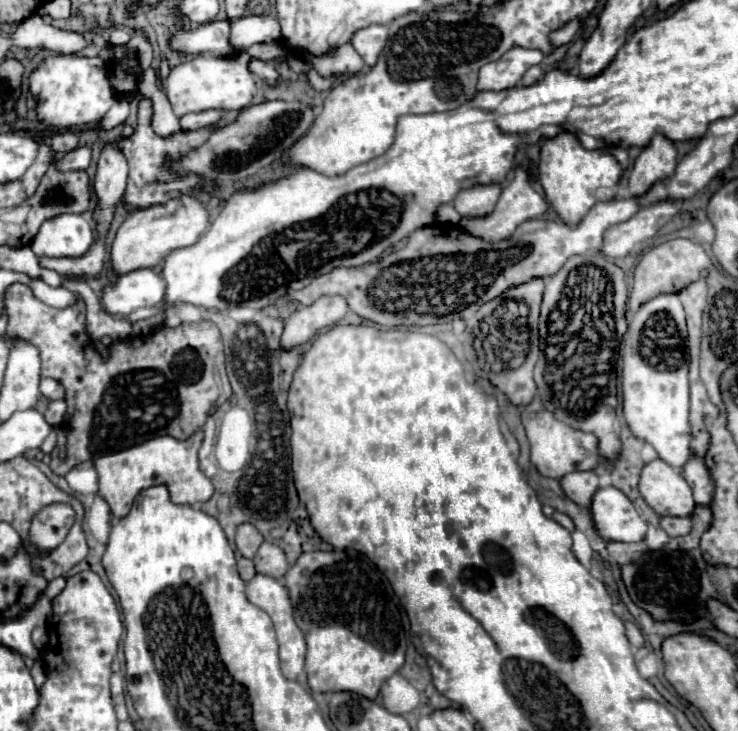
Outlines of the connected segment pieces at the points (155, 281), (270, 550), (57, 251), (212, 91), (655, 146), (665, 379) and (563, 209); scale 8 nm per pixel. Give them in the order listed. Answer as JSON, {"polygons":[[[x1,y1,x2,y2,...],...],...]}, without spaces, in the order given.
{"polygons":[[[146,268,146,270,134,270,128,274,122,274,116,278,116,282,112,286,104,288,104,310,110,314,122,314,128,316,138,308,150,308,156,306,164,300,164,292,166,292,166,282,162,280,160,274,156,274,154,270]],[[264,542,258,550,258,554,254,556,254,566,256,566,258,574,270,576,274,580,282,580,288,570,284,552,280,552,280,548,276,548,274,544,268,544,268,542]],[[54,216,40,226,40,232,34,236,30,248,36,256,82,256,94,240,94,234,88,222,76,216]],[[254,44,252,48,242,50,236,56,228,58,214,58,214,56,198,56,192,62,184,62,172,68,170,76,166,78,164,90,172,104,176,116,184,116,188,112,204,112,210,108,218,110,244,110,252,104,256,94,256,76,250,72,248,64,252,60,268,60,280,56,282,50,278,44]],[[656,134,650,144,640,152,630,174,630,194,644,194,654,182,672,176,676,168,676,146,662,134]],[[660,294,640,306,622,338,622,360,622,410,630,432,636,438,652,444,666,464,672,468,682,468,692,456,692,450,688,428,688,334,684,308,678,300,678,294]],[[560,132,554,138,546,138,540,148,538,180,546,192,548,202,556,208,558,216,566,224,578,224,592,204,600,200,612,200,622,176,618,160,606,150,586,150,572,132]]]}

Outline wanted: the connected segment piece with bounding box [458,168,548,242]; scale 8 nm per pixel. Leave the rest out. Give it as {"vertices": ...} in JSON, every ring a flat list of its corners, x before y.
{"vertices":[[516,168,512,172,512,178,504,184,502,194,500,194,492,214,486,214,486,216,480,216,480,218,476,218,476,216,474,218,462,218,458,222,458,226,464,228,464,232,468,232,468,234,472,234,472,236,476,236,484,242,500,242,500,240,506,240,508,236,512,236,516,226,520,226,524,220,542,216,546,210,548,210,548,202,530,186,526,172]]}

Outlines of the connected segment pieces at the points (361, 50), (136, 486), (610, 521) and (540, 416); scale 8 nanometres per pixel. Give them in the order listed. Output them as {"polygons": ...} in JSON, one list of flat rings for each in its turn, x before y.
{"polygons":[[[368,26,356,32,352,38,352,46,368,66,374,66,378,62,378,56,386,46,386,42,388,42,386,26]],[[198,430,184,442,172,436,158,436,124,452,100,456,100,460,94,460,94,468,98,472,98,496,108,502,112,516,124,518,130,512,136,494,158,484,168,488,174,504,192,506,206,502,214,494,214,486,210,478,206,478,198,468,198,450,202,446,202,438,202,430]],[[600,488,590,504,594,528,606,542,640,542,648,524,618,488]],[[538,396,534,398,534,402,530,402,522,410,522,424,526,430,528,442,530,442,530,462,536,466,536,470,542,476,560,480,568,472,594,470,598,466,600,456,598,456,598,448,596,448,596,436,574,430,574,428,566,426,564,422,558,422,548,410,544,410]]]}

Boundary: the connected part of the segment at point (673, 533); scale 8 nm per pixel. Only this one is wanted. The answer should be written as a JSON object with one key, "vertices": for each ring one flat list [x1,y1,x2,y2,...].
{"vertices":[[664,516,660,518,660,526,666,530,666,534,670,538,676,538,676,536,686,536,692,528,692,522,690,518,678,518,678,516]]}

